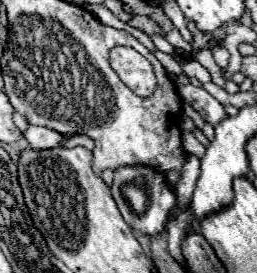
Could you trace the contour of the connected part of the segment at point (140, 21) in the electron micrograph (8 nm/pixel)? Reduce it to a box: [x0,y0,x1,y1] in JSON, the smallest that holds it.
[130,16,164,36]

